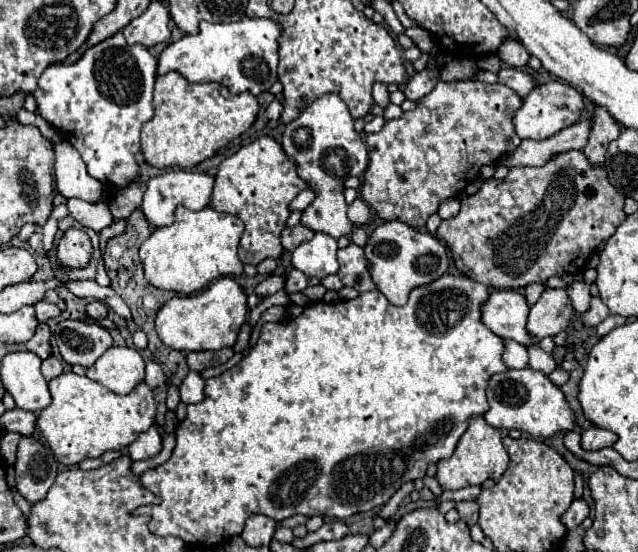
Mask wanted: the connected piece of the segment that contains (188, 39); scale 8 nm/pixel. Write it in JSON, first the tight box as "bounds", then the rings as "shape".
{"bounds":[157,18,281,96],"shape":[[[241,18],[231,24],[201,22],[197,34],[185,34],[165,46],[157,58],[157,74],[177,72],[187,82],[217,82],[231,94],[253,92],[259,96],[277,82],[277,38],[281,26],[269,18]]]}

